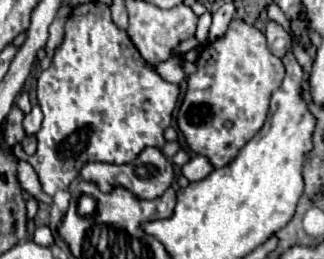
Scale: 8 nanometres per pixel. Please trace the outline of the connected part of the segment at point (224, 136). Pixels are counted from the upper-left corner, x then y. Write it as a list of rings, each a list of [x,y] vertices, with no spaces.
[[[232,20],[228,32],[200,52],[196,66],[198,70],[188,76],[188,90],[180,104],[176,124],[192,152],[206,156],[214,168],[222,168],[232,162],[240,148],[262,128],[268,114],[270,96],[282,84],[284,64],[268,50],[266,36],[260,30],[246,24],[244,20]]]

